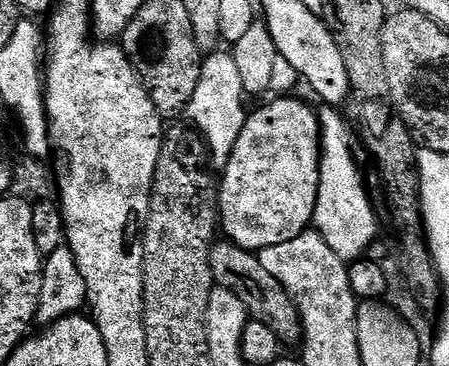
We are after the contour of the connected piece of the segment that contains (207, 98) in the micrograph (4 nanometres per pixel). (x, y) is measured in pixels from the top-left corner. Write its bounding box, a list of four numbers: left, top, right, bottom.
[186,51,248,165]

